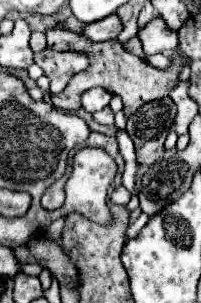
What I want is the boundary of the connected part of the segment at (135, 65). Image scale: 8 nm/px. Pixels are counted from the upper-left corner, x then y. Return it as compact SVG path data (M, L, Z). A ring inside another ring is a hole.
M49 27L47 31L47 45L51 49L77 49L77 51L85 51L89 55L89 69L73 75L73 79L67 83L67 87L57 93L55 97L51 97L51 103L57 107L57 109L63 109L63 111L77 111L81 101L81 93L91 89L91 87L103 87L107 89L109 93L113 95L119 95L123 99L123 111L125 115L133 115L133 111L137 111L143 103L147 101L155 101L155 99L161 99L161 97L167 97L169 91L173 87L177 87L179 83L179 73L181 73L181 67L183 67L183 59L181 57L175 57L173 59L173 65L167 69L167 71L161 71L161 69L153 69L147 61L139 59L137 55L129 53L123 49L123 45L113 39L113 41L101 41L101 43L95 43L91 39L87 39L85 35L81 33L75 33L71 29L63 29L63 27Z

